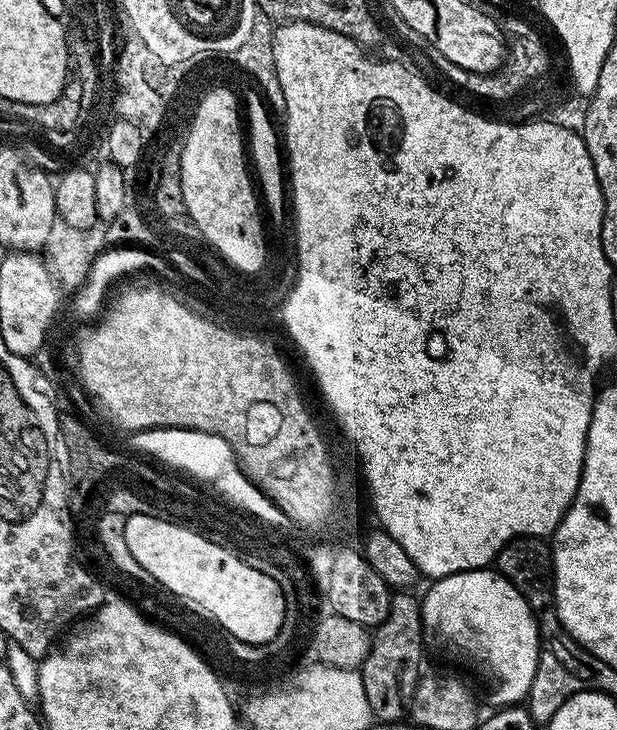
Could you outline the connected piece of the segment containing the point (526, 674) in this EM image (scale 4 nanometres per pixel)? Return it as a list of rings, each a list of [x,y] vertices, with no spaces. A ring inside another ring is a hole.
[[[491,567],[443,576],[422,596],[424,639],[488,683],[496,706],[516,706],[527,697],[540,657],[537,613],[504,575]]]

